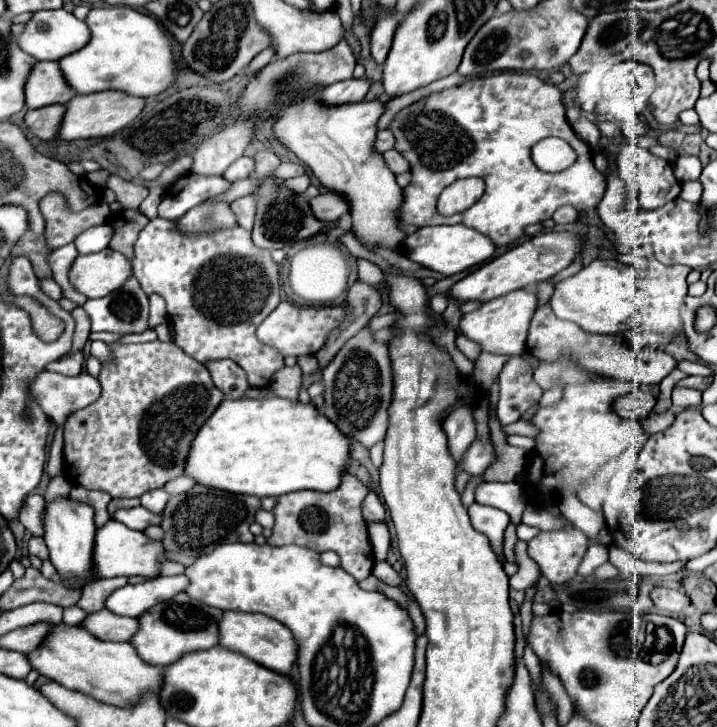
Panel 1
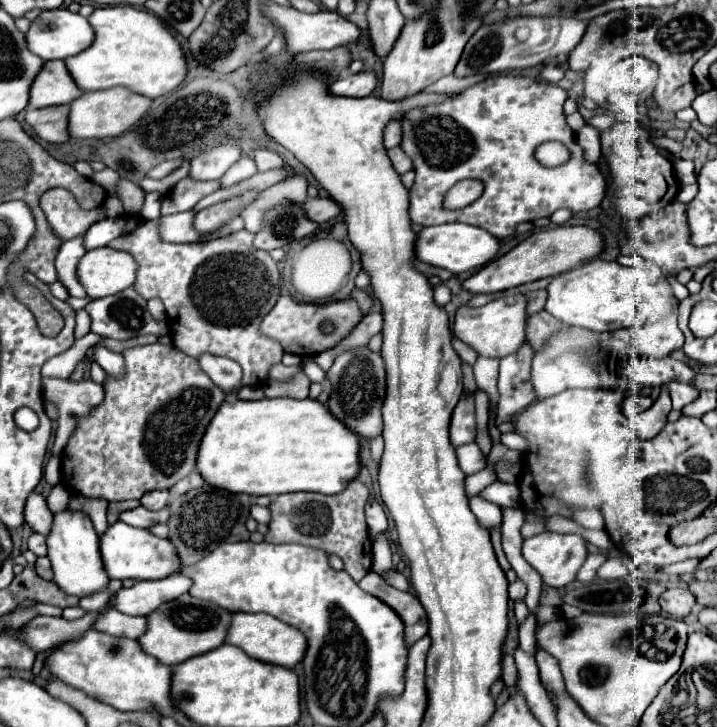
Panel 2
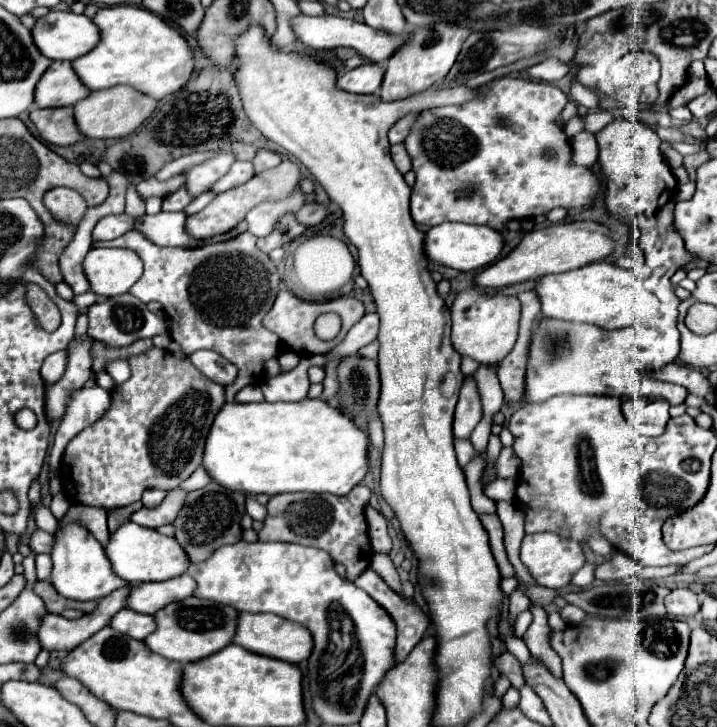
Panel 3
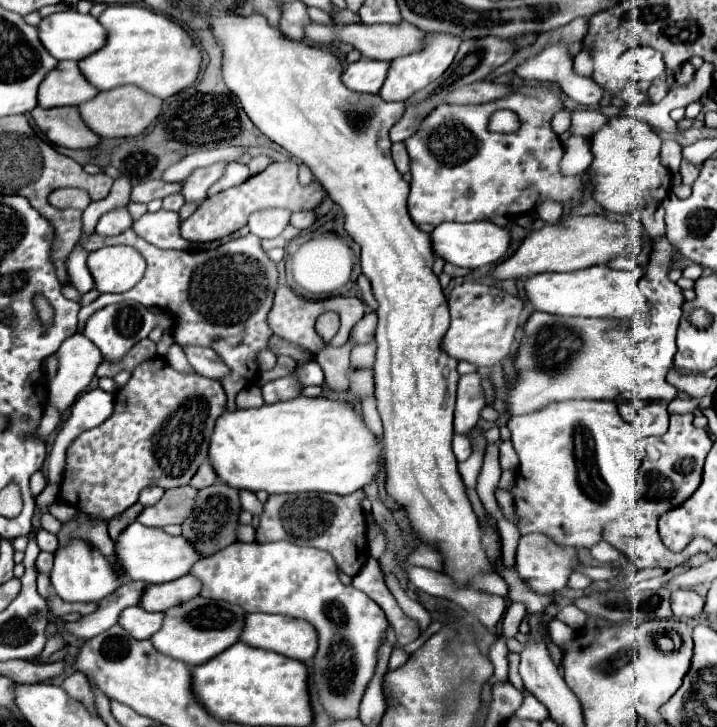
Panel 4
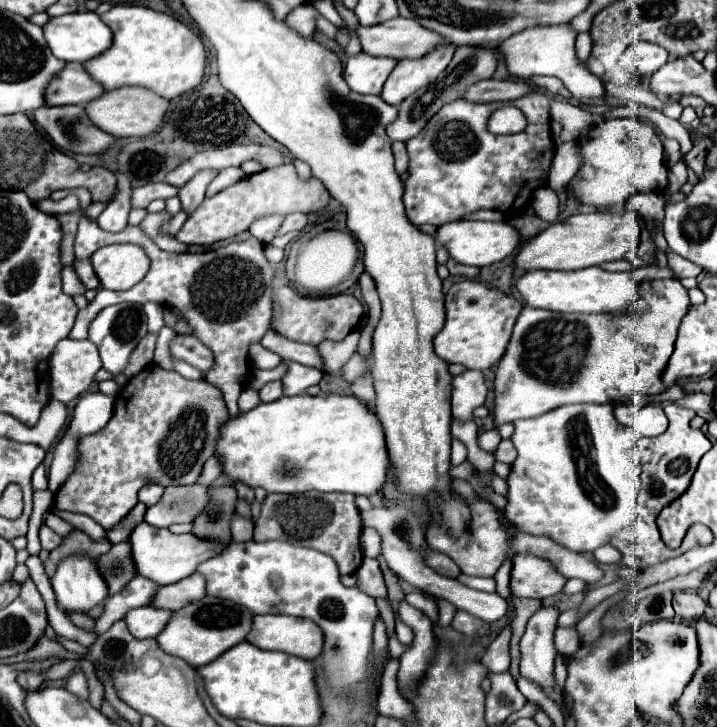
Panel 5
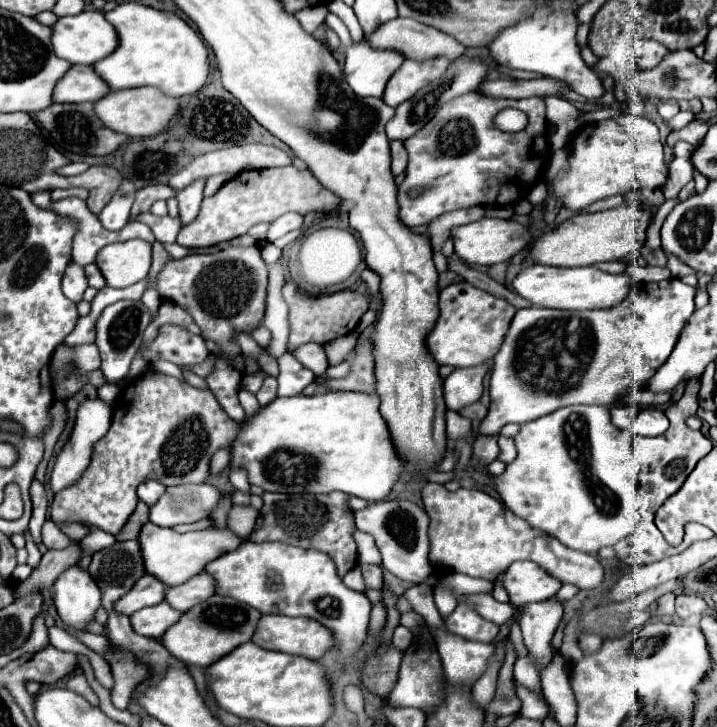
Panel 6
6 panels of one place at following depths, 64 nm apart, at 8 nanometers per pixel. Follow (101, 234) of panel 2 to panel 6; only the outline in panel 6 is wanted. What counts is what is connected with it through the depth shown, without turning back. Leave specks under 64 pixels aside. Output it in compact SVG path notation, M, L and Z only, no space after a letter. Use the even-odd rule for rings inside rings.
M128 178L122 180L122 184L116 190L116 194L112 196L112 200L98 214L98 218L100 218L100 222L102 222L104 228L108 228L108 230L120 230L120 228L126 226L128 216L130 216L130 208L132 208L132 202L134 202L134 194L136 194L134 184Z

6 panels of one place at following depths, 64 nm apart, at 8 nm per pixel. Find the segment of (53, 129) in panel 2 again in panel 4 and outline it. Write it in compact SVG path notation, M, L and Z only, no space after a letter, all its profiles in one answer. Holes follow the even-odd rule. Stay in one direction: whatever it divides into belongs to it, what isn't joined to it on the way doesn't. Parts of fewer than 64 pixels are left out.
M76 106L64 108L40 108L32 110L36 126L48 136L48 140L56 146L86 150L94 148L102 142L102 136L96 136L84 120L80 120L80 112Z

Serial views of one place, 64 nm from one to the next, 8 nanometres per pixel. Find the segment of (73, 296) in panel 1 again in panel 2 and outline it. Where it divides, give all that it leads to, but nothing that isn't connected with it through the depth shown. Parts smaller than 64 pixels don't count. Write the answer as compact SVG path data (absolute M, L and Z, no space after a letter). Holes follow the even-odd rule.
M84 234L66 240L56 256L56 270L58 270L58 280L68 288L70 296L86 296L82 284L76 280L76 266L80 262L80 258L86 254L84 248Z

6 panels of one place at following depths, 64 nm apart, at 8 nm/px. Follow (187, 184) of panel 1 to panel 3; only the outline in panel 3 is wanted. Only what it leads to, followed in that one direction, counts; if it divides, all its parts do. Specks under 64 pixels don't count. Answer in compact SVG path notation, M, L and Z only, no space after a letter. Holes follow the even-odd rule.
M182 186L180 190L176 190L174 194L170 194L170 196L164 198L162 210L166 210L166 212L172 212L172 210L184 210L184 208L190 204L190 200L192 200L192 196L186 192L186 186Z

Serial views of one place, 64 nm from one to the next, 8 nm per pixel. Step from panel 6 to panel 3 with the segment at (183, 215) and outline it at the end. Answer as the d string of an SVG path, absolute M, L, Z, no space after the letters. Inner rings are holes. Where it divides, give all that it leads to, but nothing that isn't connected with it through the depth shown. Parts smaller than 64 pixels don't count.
M224 152L224 154L218 154L216 158L212 158L212 160L206 160L200 166L194 166L188 172L188 180L186 180L186 188L188 188L190 196L196 198L196 196L208 192L212 188L212 184L228 172L232 162L234 162L234 154Z

